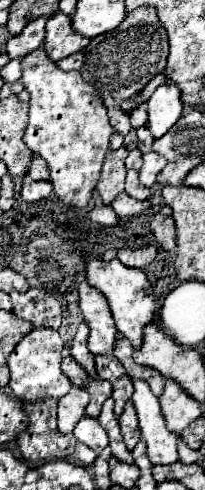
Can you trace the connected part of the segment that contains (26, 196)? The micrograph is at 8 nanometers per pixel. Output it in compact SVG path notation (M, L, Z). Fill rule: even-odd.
M26 181L20 195L24 201L32 203L32 201L40 201L46 199L52 193L52 183L50 181Z

